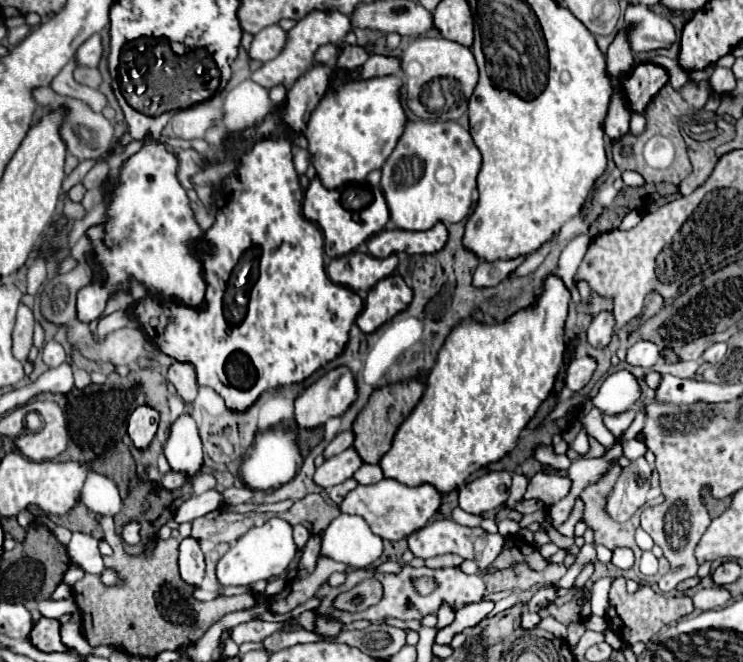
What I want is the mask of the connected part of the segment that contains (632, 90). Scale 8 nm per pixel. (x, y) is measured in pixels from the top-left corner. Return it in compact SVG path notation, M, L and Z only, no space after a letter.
M640 63L622 79L620 87L624 91L628 107L632 111L644 113L648 101L652 101L652 97L664 87L664 83L668 83L666 69L652 63Z

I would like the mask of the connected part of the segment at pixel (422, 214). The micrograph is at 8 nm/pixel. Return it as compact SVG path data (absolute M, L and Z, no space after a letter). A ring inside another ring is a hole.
M408 121L400 145L382 167L380 181L394 227L420 231L430 229L438 221L444 221L446 225L462 221L470 213L474 197L478 197L476 183L481 163L480 151L476 149L470 133L456 121ZM444 167L454 171L454 177L446 183L436 177Z

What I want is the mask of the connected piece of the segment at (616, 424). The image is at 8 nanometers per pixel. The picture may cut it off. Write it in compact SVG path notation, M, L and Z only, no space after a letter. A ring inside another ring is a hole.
M630 409L628 413L622 413L620 417L604 417L604 425L614 433L614 435L622 435L628 427L630 427L630 423L634 421L634 411Z

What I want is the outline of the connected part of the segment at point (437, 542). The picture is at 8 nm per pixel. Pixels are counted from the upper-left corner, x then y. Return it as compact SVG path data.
M442 519L442 521L434 521L434 523L428 523L426 527L418 529L416 533L412 533L408 537L408 547L410 551L420 557L420 559L428 559L428 557L436 557L436 555L446 555L446 553L456 553L464 559L472 559L478 563L478 569L480 573L486 573L490 567L492 567L492 561L498 557L500 549L504 545L504 537L502 535L490 535L486 533L484 529L478 529L478 527L462 527L454 521L448 521L448 519Z

